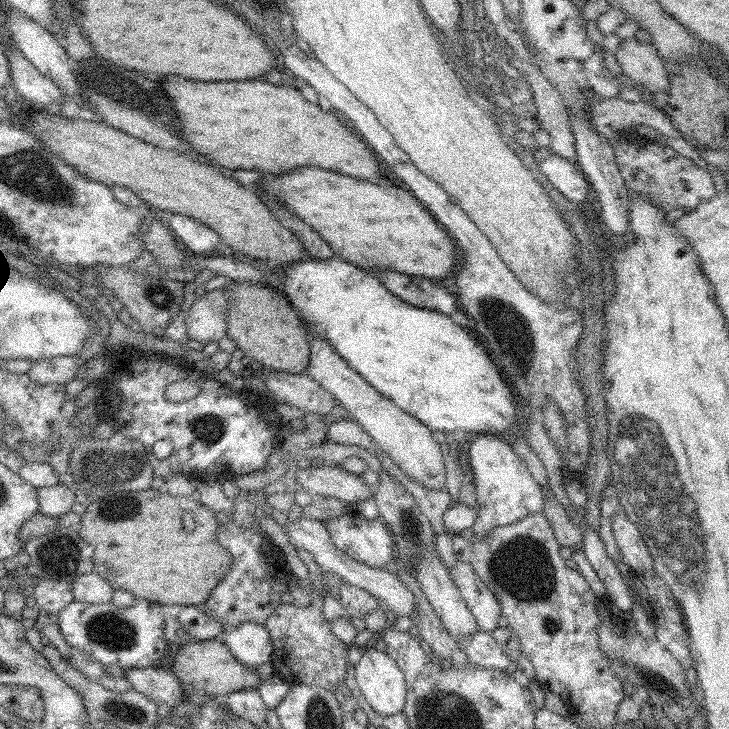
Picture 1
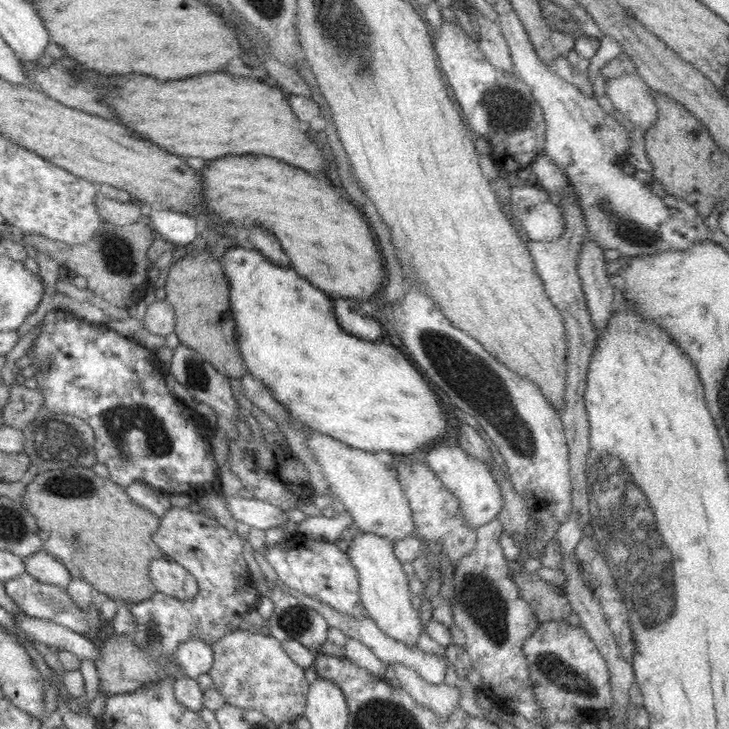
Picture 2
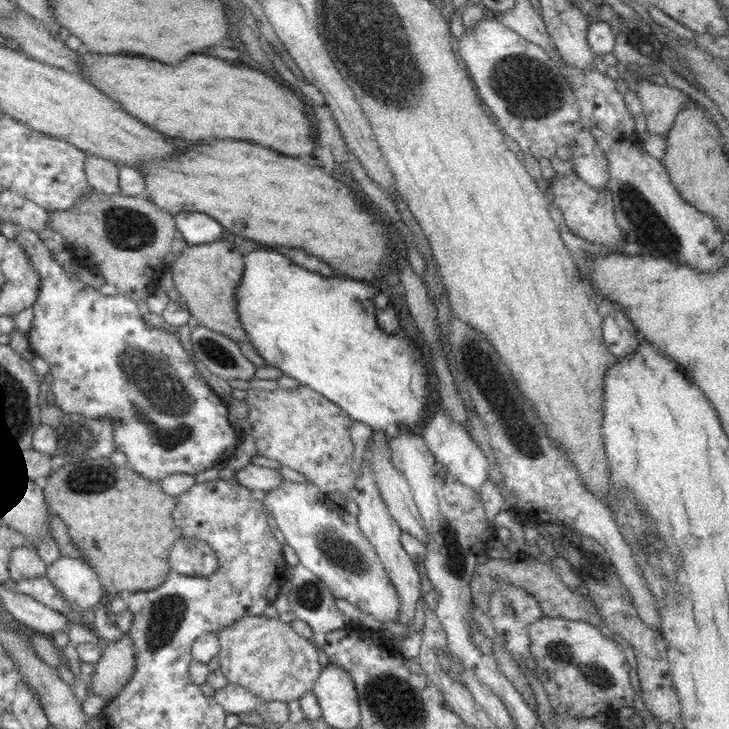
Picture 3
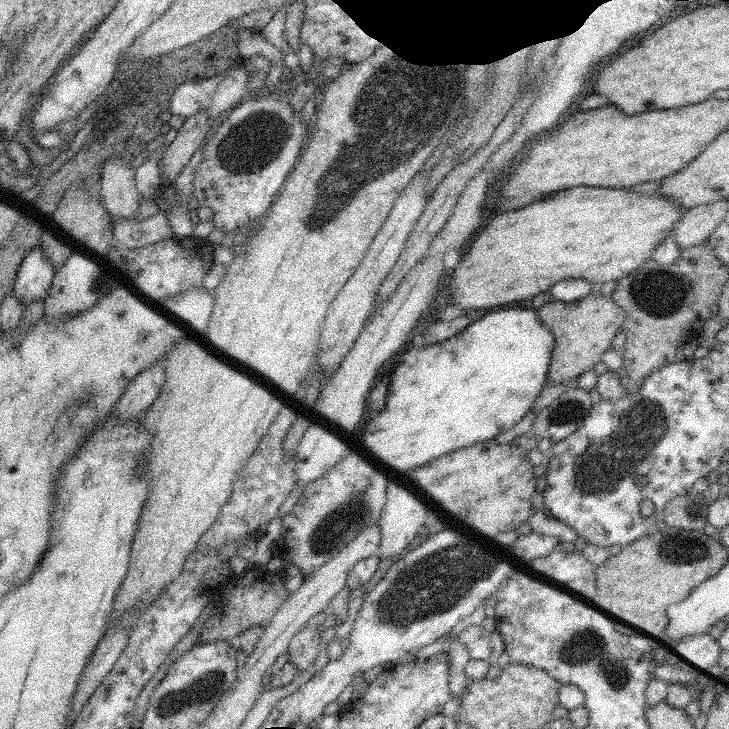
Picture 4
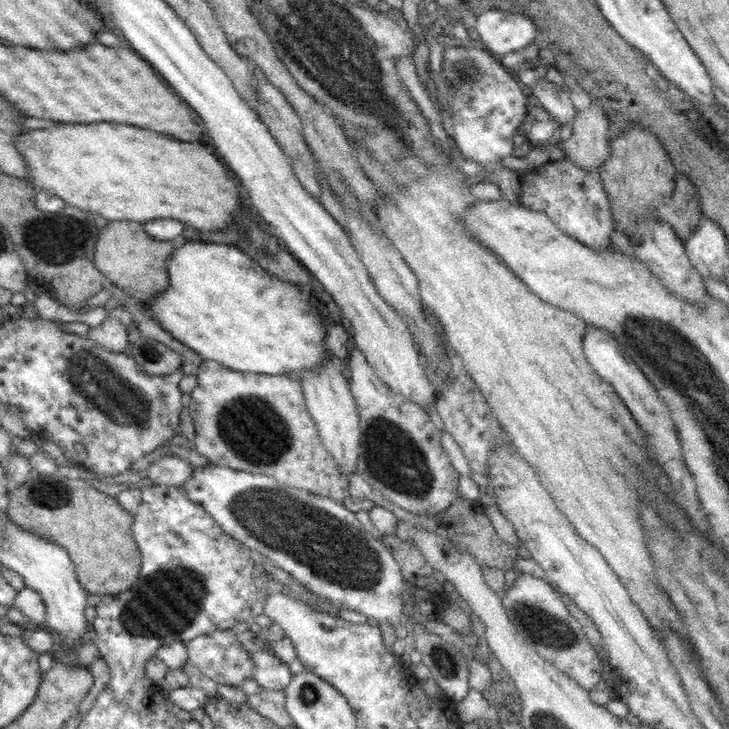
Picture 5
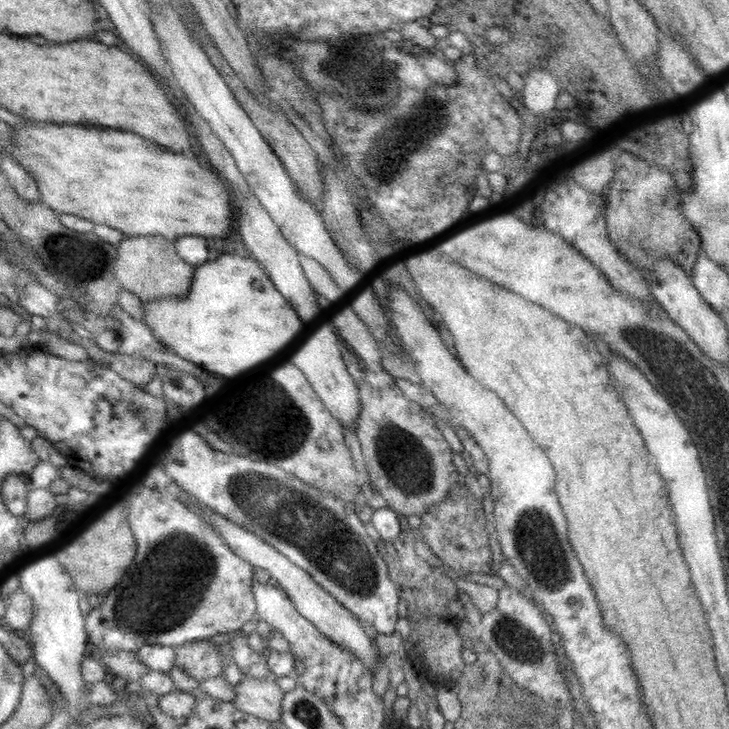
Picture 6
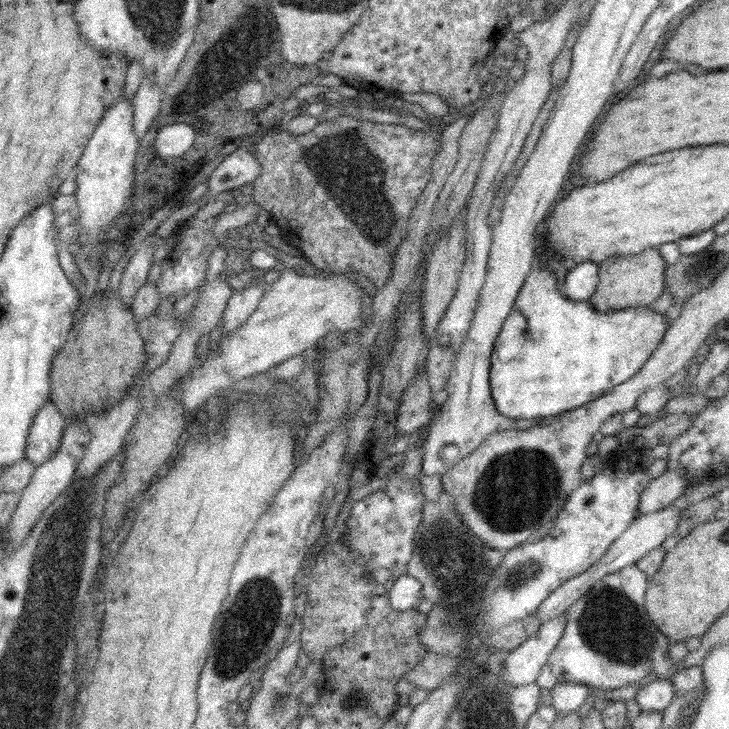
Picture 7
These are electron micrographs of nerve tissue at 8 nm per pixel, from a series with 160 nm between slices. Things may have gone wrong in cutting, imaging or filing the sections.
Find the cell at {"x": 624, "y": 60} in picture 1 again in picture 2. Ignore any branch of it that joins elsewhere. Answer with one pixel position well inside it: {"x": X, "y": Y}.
{"x": 628, "y": 93}

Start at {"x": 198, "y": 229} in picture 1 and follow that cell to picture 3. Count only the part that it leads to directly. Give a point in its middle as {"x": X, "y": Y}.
{"x": 198, "y": 229}

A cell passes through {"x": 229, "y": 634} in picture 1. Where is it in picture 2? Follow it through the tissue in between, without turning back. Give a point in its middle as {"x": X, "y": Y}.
{"x": 194, "y": 657}

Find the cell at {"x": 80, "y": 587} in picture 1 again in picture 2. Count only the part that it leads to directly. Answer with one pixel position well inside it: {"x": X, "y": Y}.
{"x": 46, "y": 569}

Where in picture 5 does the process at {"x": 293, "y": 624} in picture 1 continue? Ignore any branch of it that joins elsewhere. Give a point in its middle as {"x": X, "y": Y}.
{"x": 219, "y": 656}

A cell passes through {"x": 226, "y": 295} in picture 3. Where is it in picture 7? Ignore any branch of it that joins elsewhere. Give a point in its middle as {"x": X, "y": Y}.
{"x": 637, "y": 280}

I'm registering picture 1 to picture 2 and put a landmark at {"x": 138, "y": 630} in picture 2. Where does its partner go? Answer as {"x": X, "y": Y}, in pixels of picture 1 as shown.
{"x": 191, "y": 640}

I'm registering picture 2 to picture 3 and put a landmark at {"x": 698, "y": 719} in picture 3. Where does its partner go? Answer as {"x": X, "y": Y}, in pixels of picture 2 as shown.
{"x": 673, "y": 719}

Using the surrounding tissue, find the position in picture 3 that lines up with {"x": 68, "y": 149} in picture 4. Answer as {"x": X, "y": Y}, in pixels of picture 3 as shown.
{"x": 704, "y": 86}

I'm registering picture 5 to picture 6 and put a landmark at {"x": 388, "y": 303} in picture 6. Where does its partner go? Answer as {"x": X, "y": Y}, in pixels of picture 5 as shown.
{"x": 381, "y": 296}

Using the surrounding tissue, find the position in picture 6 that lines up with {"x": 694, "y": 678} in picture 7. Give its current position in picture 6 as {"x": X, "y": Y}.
{"x": 92, "y": 641}

